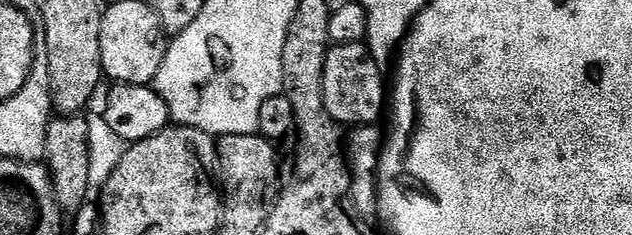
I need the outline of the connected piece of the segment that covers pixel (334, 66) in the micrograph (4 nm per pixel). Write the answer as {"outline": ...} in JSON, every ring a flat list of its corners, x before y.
{"outline":[[366,43,331,44,327,49,323,75,325,110,329,110,331,117,341,126,378,125,379,115,385,112,383,72,384,69,372,58]]}

